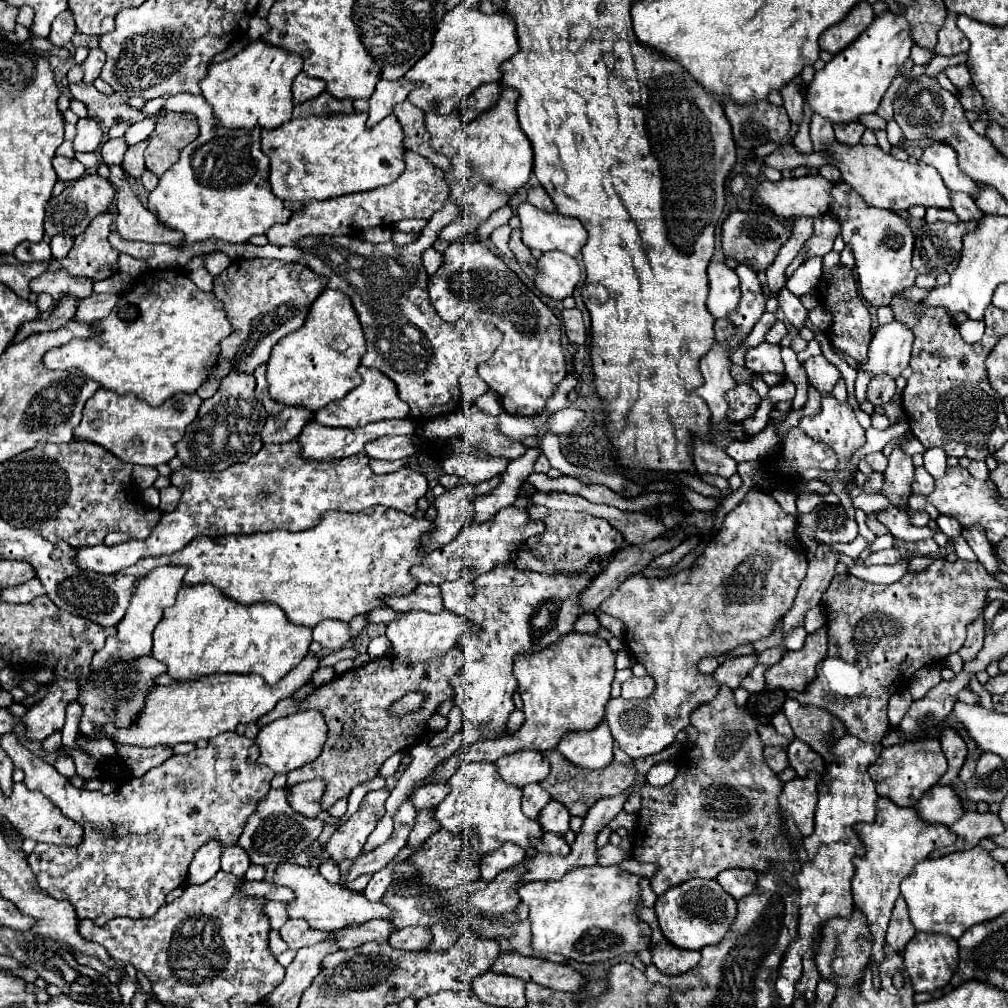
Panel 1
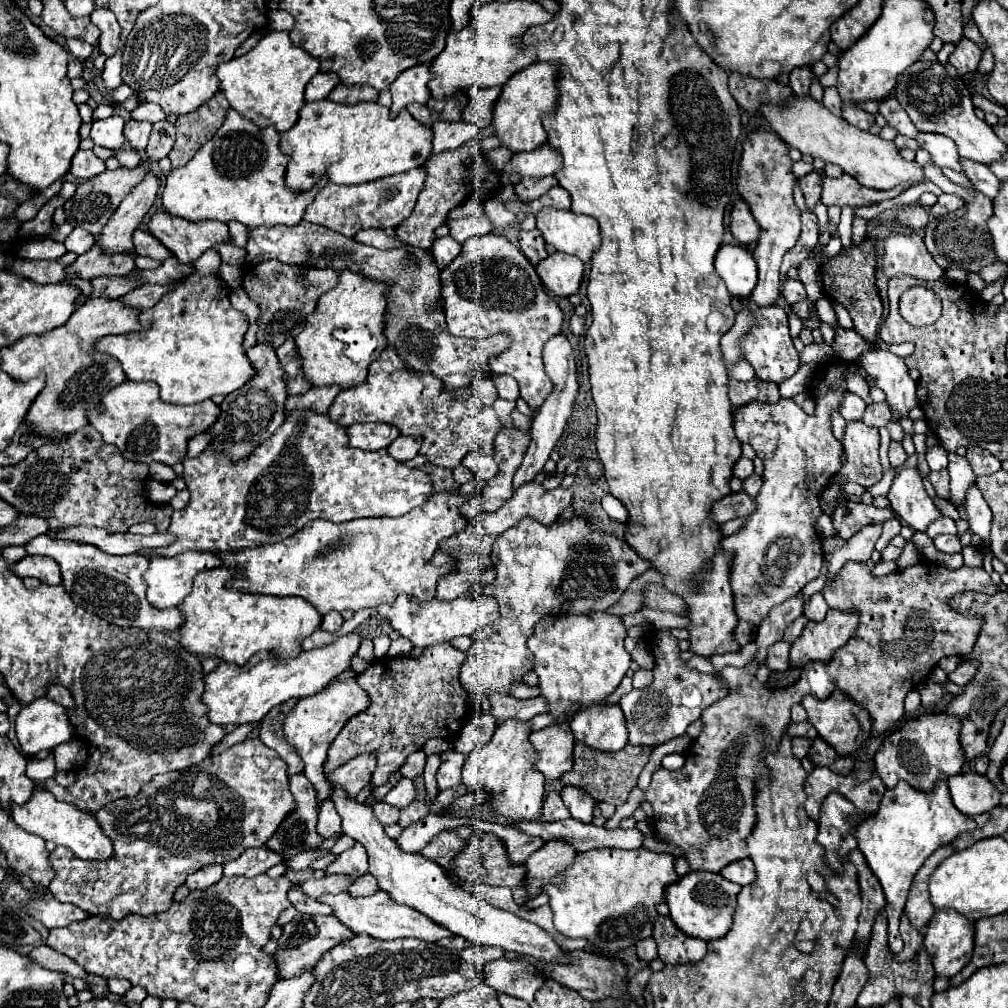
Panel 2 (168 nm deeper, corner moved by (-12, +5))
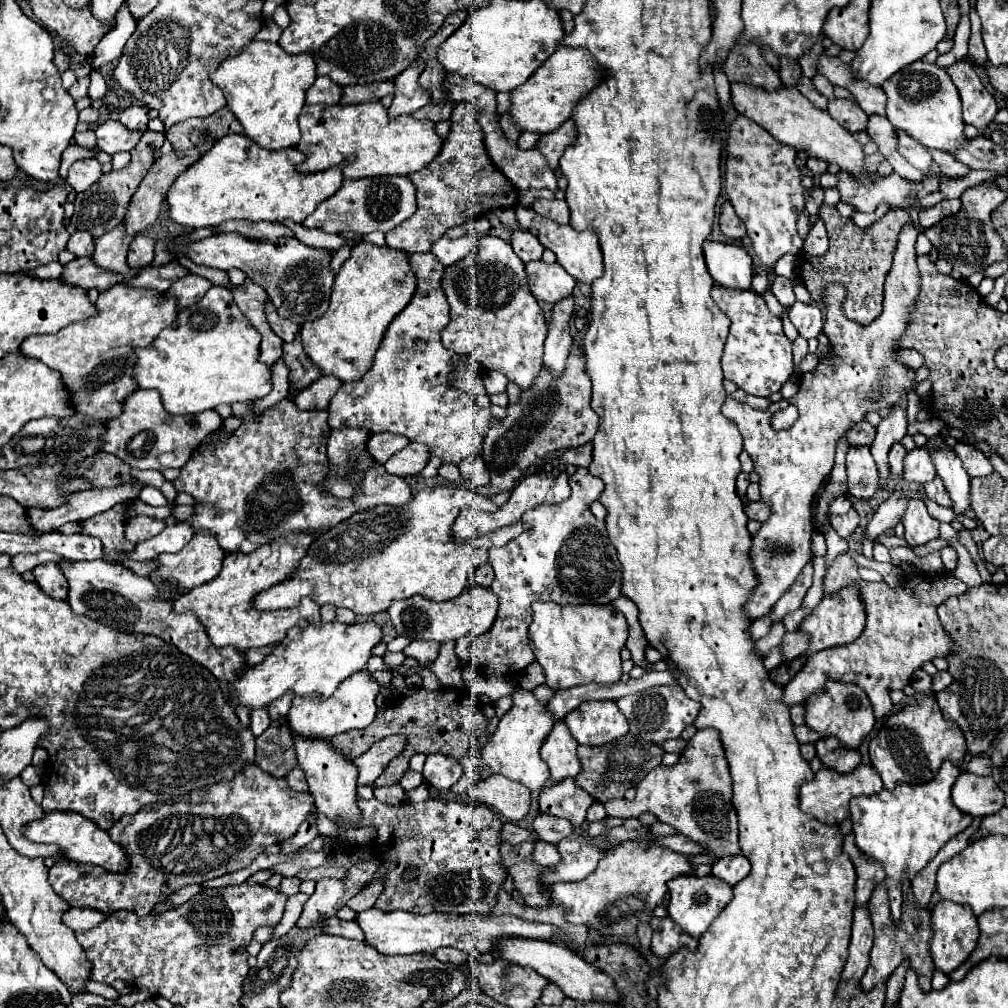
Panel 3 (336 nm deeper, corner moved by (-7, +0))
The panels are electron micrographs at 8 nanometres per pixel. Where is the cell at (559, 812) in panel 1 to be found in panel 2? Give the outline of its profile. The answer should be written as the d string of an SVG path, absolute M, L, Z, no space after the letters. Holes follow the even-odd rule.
M565 786L561 790L561 798L563 804L569 808L571 816L581 820L581 822L591 822L593 820L593 808L595 808L595 800L585 792L579 790L577 786Z

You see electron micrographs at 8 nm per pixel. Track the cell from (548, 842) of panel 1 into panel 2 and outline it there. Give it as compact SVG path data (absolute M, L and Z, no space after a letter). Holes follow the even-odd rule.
M575 818L559 822L517 822L511 826L543 840L565 840L577 852L587 852L593 848L641 848L645 840L637 828L607 830L595 824L583 824Z

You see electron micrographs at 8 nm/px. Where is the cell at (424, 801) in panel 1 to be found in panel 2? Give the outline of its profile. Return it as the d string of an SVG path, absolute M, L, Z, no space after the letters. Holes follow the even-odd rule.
M445 750L441 754L441 766L437 770L439 790L461 784L461 768L463 768L465 760L467 760L467 756L461 752L455 752L455 750Z

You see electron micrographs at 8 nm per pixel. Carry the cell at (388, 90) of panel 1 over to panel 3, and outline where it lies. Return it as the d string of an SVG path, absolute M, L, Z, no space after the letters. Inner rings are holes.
M416 59L406 71L402 71L396 79L394 79L394 99L392 105L388 109L388 117L394 119L402 113L414 113L420 107L430 103L430 93L424 91L422 87L418 87L418 75L424 69L424 61Z

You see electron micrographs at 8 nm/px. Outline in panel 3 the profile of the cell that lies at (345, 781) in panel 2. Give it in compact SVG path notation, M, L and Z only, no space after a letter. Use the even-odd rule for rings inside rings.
M390 735L374 743L364 755L352 761L358 769L358 785L372 785L374 779L386 769L386 763L390 763L390 759L394 759L394 755L398 755L404 745L406 737Z

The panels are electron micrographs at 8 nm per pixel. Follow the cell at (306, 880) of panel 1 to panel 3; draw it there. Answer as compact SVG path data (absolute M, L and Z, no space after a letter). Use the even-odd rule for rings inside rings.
M376 907L356 915L356 923L364 931L366 943L386 955L410 955L410 953L434 953L438 947L456 947L466 953L490 953L494 939L500 939L504 933L514 933L518 937L546 939L562 943L556 927L544 923L530 923L516 919L512 915L454 915L454 913L428 913L416 915L408 911L380 911Z

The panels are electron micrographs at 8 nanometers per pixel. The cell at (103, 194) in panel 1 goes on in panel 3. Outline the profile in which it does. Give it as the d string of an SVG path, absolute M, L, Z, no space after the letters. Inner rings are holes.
M146 131L142 135L142 139L138 141L138 145L130 151L132 153L132 161L120 169L120 171L110 171L110 173L104 173L100 177L100 181L88 189L88 191L82 191L76 195L76 201L74 201L74 215L70 219L70 223L78 229L78 231L88 231L92 233L92 237L100 237L104 235L106 231L114 229L122 217L124 217L124 211L128 207L128 201L130 197L134 195L136 187L140 185L142 177L146 175L146 171L150 169L150 165L154 163L154 151L152 151L152 145L162 145L164 143L164 133L156 133L156 131Z

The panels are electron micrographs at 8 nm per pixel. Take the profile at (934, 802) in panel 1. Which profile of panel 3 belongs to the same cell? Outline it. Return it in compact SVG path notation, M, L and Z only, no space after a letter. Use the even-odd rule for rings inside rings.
M960 773L952 787L952 801L966 815L986 817L1004 807L1004 793L990 777Z

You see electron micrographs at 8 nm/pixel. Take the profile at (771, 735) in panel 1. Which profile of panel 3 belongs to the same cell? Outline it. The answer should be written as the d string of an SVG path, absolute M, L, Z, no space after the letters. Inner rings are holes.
M800 725L800 727L794 727L794 735L800 743L816 743L820 739L820 735L816 731L810 731L806 725Z

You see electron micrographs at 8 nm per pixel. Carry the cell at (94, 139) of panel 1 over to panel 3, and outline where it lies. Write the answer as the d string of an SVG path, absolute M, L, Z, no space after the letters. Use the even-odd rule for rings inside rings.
M104 121L96 127L96 147L108 155L114 155L118 151L132 151L142 135L134 135L132 131L124 131L122 123L118 121Z

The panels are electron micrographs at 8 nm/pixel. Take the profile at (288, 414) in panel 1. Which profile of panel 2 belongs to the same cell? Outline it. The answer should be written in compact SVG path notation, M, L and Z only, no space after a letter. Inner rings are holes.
M313 386L311 390L307 390L307 394L299 394L299 396L287 396L285 408L287 410L303 410L303 408L311 408L317 410L321 414L327 412L327 408L331 406L331 402L335 400L335 396L341 392L341 386Z

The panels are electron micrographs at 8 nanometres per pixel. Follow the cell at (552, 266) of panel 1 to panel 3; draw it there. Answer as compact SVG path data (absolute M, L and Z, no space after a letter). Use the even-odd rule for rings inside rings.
M530 261L528 267L528 285L532 295L542 303L558 303L564 297L570 297L576 285L576 279L568 275L558 263Z

